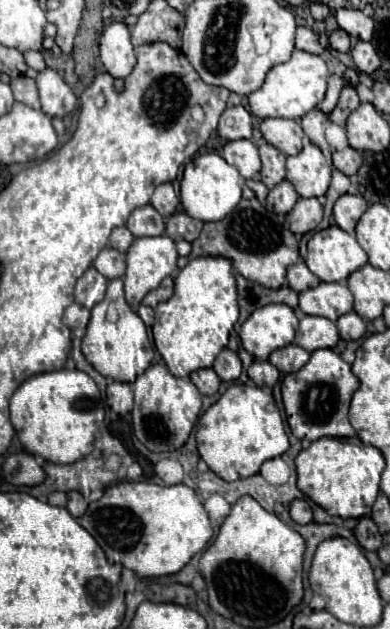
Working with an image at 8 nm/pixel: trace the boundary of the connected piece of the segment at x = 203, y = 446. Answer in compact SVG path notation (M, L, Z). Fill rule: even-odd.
M253 384L229 386L199 418L195 438L199 456L207 462L209 470L229 482L257 474L265 460L281 456L289 448L283 420L273 396Z

